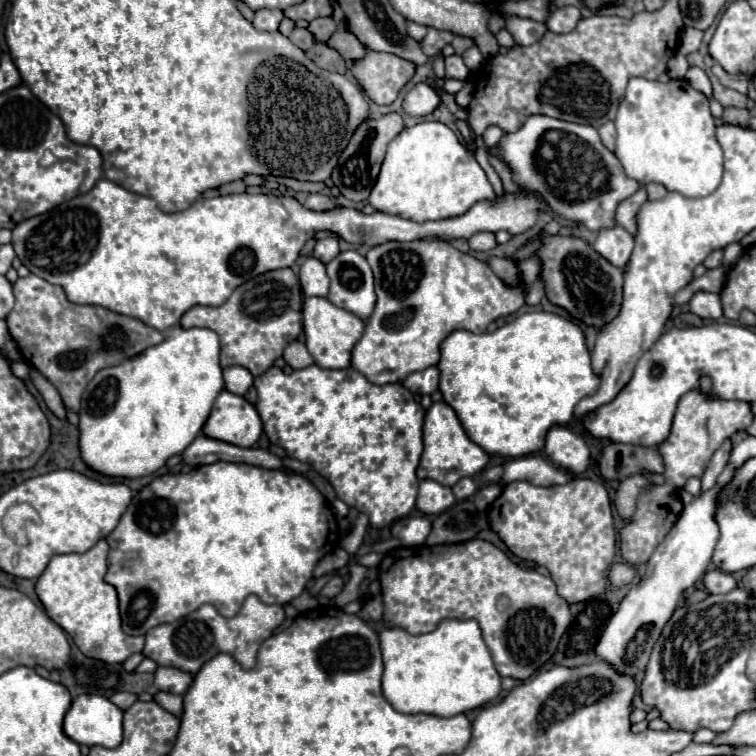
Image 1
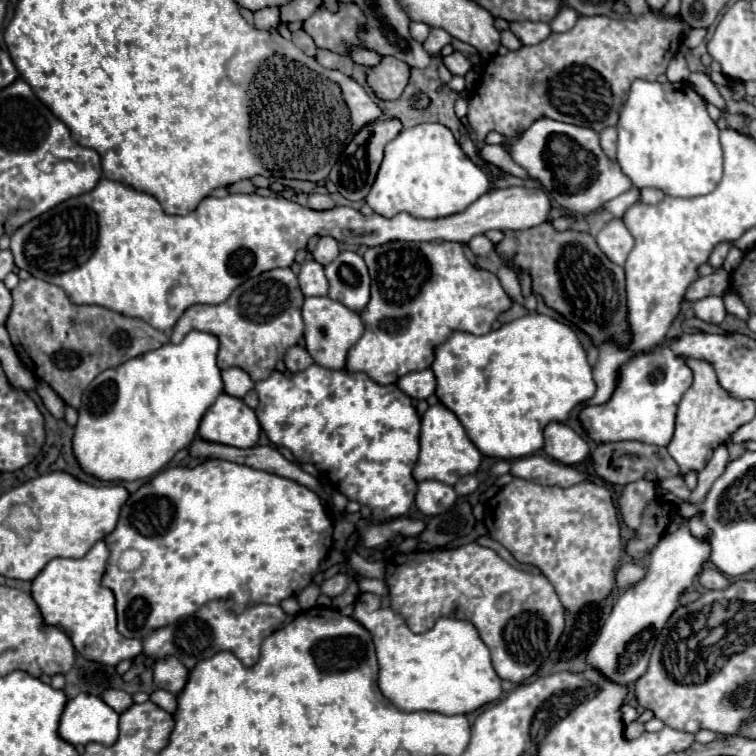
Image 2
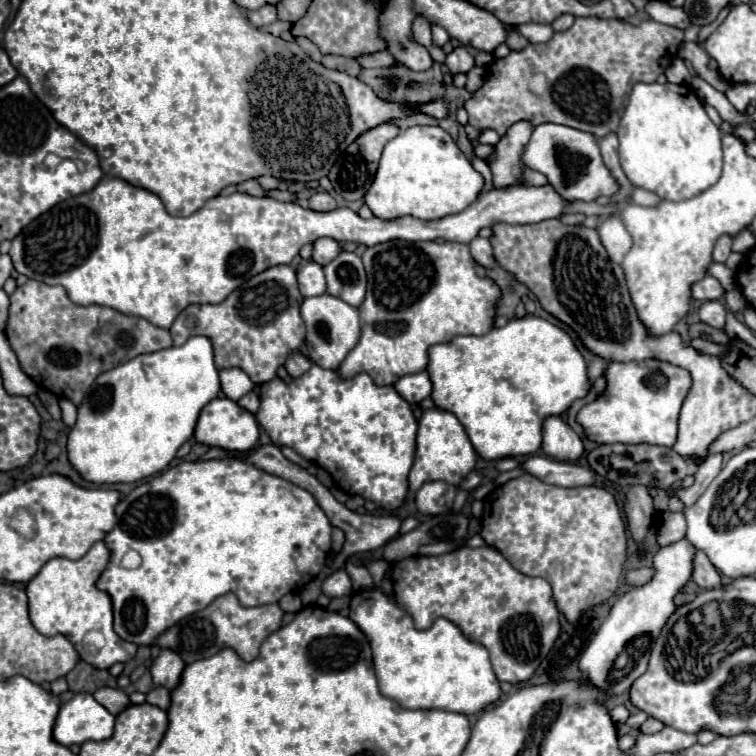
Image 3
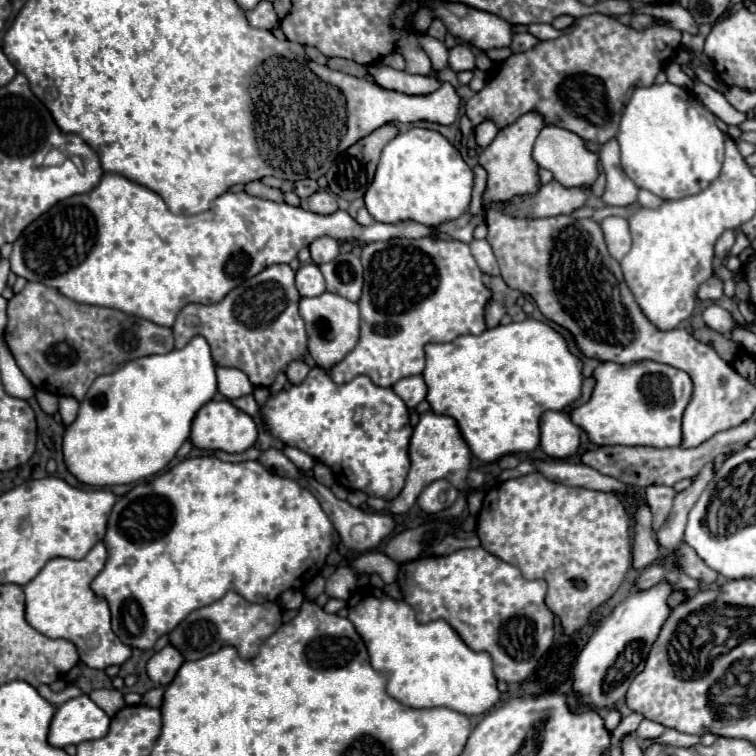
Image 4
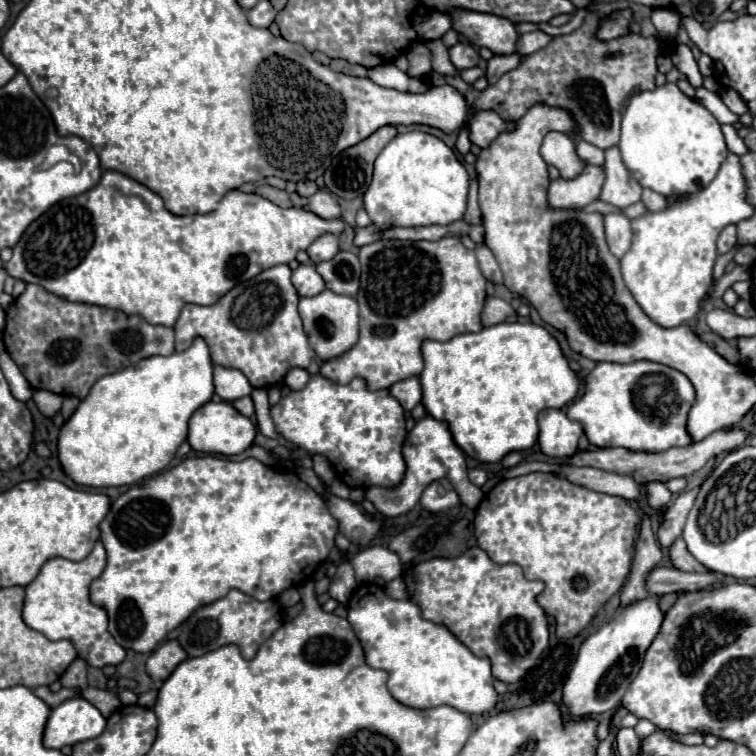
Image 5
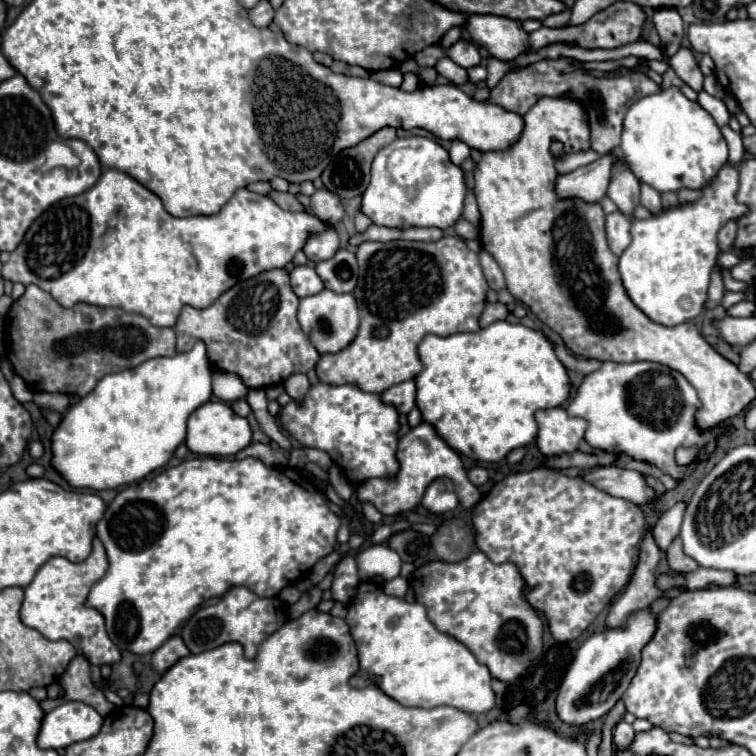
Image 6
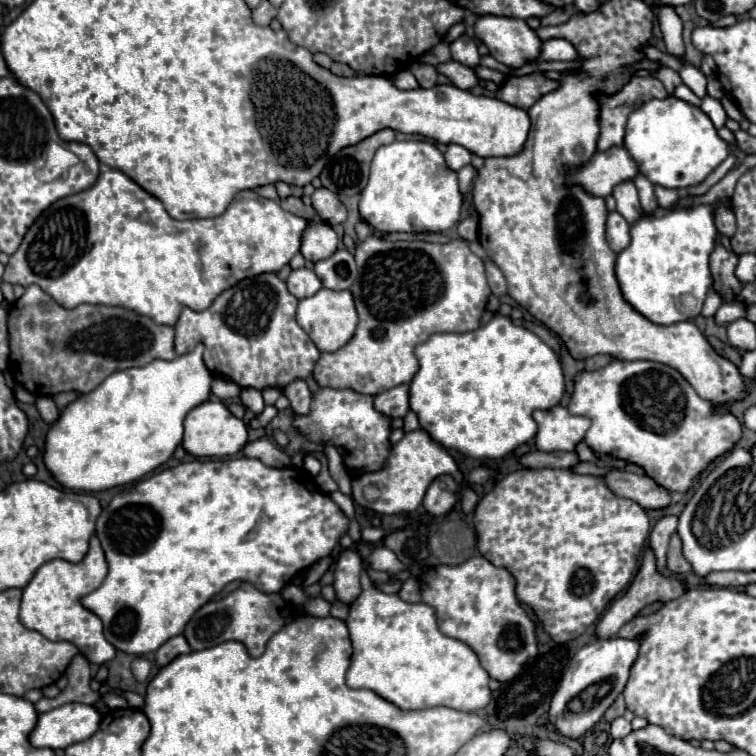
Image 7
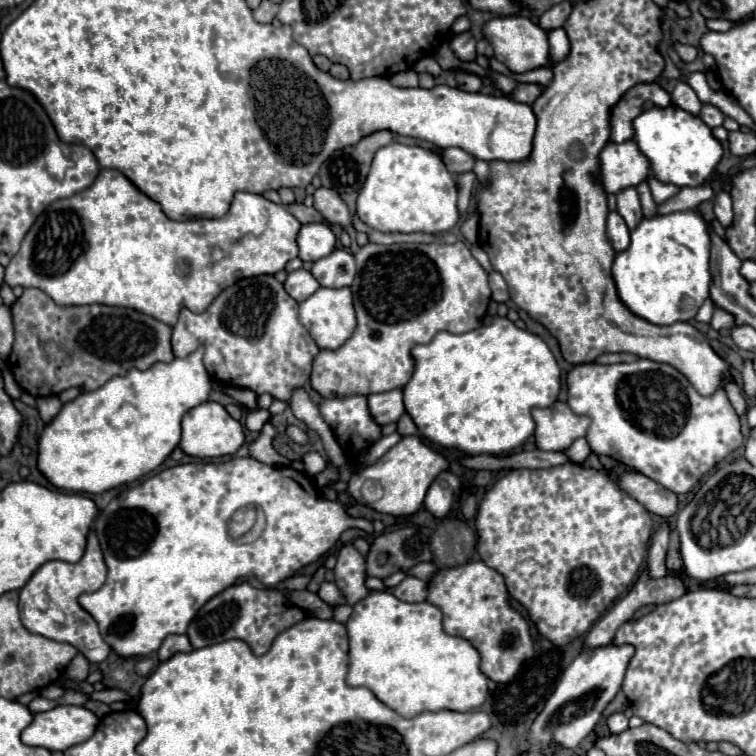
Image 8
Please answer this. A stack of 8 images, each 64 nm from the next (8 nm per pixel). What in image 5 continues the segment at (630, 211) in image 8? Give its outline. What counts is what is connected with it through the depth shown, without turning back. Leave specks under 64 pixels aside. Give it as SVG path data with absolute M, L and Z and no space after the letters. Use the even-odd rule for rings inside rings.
M612 146L604 150L606 162L604 162L604 172L606 180L600 192L600 200L616 206L616 208L626 208L634 202L640 200L642 188L628 176L628 170L624 168L624 162L620 160L620 150L618 146Z

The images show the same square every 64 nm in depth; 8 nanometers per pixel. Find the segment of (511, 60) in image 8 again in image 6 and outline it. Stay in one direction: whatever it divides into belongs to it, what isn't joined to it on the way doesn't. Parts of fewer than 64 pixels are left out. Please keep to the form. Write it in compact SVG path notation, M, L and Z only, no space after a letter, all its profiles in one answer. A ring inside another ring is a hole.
M470 14L466 18L466 30L494 58L514 60L518 54L528 52L528 34L516 20L492 14Z

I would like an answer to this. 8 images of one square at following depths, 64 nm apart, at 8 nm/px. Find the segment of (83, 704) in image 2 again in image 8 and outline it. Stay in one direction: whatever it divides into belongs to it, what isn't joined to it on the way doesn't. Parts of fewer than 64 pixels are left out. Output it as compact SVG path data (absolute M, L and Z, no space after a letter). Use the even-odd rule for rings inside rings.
M58 706L36 714L34 722L22 732L22 742L48 748L50 752L64 752L90 736L92 732L84 732L84 706Z

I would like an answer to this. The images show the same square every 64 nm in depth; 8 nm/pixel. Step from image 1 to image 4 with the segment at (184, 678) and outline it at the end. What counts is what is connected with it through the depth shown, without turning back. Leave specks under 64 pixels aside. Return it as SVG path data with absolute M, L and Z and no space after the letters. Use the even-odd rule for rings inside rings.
M168 644L168 646L164 646L160 652L156 652L156 654L148 660L146 670L148 670L148 676L150 676L156 684L168 686L168 684L174 680L174 676L176 676L176 672L178 672L178 668L182 666L182 662L184 662L182 654L180 654L174 646Z

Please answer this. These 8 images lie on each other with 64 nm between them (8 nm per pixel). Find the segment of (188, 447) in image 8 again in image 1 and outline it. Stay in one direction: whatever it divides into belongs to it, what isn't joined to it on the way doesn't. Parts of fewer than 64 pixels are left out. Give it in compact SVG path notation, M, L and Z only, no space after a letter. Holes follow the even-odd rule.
M222 390L204 424L204 434L236 446L254 446L262 434L262 420L248 400Z

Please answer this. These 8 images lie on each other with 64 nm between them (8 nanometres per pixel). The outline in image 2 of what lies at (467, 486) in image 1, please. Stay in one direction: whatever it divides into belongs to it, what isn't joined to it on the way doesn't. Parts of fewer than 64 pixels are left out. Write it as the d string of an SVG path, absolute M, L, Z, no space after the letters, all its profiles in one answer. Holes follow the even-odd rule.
M472 474L460 478L460 480L454 484L454 490L456 490L458 496L468 496L468 494L472 494L476 488L478 488L478 480L476 480L476 476L472 476Z

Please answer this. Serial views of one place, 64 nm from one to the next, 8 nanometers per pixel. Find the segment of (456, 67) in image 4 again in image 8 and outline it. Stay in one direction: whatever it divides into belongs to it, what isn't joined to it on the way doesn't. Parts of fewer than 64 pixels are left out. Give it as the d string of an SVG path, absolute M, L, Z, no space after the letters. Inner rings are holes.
M462 32L462 34L454 36L450 42L450 48L456 54L456 58L462 62L474 62L476 60L476 40L470 32Z

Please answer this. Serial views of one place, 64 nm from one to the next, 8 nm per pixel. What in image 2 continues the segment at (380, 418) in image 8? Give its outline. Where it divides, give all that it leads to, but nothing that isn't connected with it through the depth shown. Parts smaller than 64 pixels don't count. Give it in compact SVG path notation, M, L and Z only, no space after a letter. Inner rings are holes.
M428 368L428 370L410 372L410 374L402 376L402 378L398 380L398 386L400 386L400 390L404 390L410 398L414 398L414 400L424 400L424 398L428 398L430 394L434 394L434 390L436 390L436 378L434 378L434 372Z

